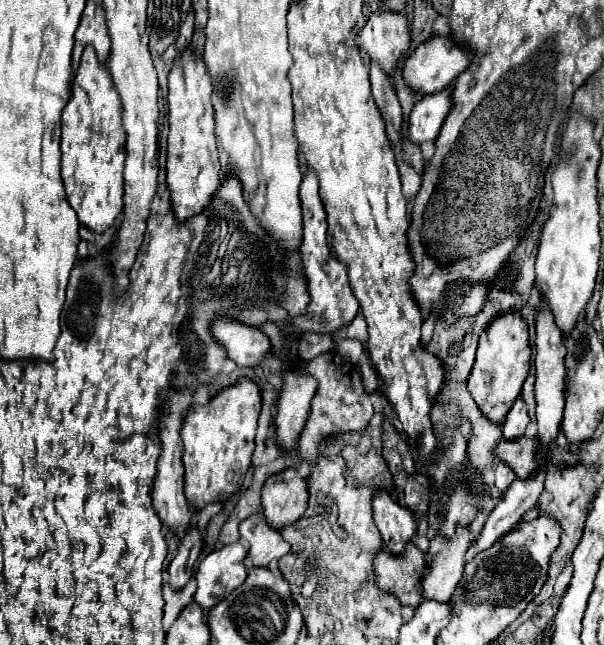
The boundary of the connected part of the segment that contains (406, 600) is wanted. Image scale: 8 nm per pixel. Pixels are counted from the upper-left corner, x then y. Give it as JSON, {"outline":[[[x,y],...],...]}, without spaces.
{"outline":[[[412,542],[400,554],[380,550],[374,560],[376,588],[394,594],[402,606],[416,608],[420,600],[420,576],[424,574],[424,552]]]}

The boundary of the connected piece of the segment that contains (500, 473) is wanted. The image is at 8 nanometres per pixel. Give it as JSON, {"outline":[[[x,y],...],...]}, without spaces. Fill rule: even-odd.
{"outline":[[[496,462],[494,474],[496,474],[496,488],[498,488],[500,492],[506,492],[506,488],[508,488],[508,486],[514,482],[514,478],[516,478],[516,474],[512,472],[512,468],[510,468],[508,464],[504,464],[504,462]]]}

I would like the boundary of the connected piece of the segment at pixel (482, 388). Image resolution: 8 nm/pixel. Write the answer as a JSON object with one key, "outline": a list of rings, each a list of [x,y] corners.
{"outline":[[[514,310],[514,312],[496,316],[478,338],[478,352],[476,352],[476,362],[474,362],[470,380],[468,380],[468,390],[472,398],[476,400],[478,408],[484,412],[484,416],[488,416],[496,424],[504,422],[502,432],[506,440],[524,436],[524,430],[530,422],[528,408],[524,400],[518,396],[528,376],[528,370],[530,370],[530,344],[528,344],[528,326],[522,314]]]}

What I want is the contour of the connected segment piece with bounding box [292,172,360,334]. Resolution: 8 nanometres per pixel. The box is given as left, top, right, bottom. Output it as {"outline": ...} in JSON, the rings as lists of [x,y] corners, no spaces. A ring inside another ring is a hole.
{"outline":[[[306,172],[302,186],[300,186],[301,209],[303,218],[303,240],[300,246],[302,252],[302,264],[308,280],[308,292],[310,292],[310,304],[304,316],[298,316],[292,320],[300,330],[304,332],[318,332],[318,334],[332,334],[342,326],[348,326],[354,316],[358,314],[358,300],[352,294],[352,288],[348,284],[348,268],[344,262],[330,256],[330,248],[326,244],[326,216],[324,208],[320,204],[320,196],[316,192],[316,176],[312,172]]]}

